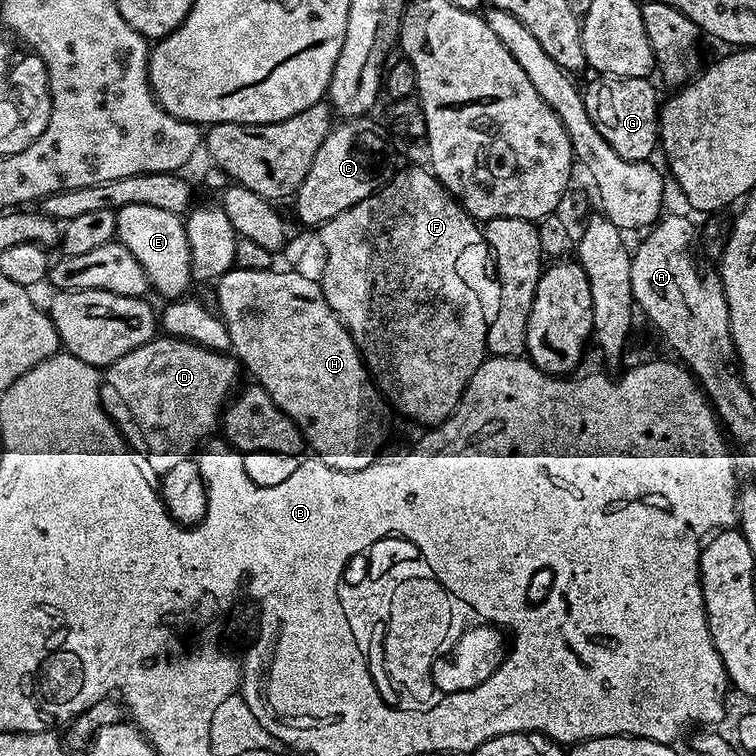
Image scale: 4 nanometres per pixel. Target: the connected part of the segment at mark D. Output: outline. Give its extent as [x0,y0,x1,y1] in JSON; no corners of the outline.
[106,334,237,457]

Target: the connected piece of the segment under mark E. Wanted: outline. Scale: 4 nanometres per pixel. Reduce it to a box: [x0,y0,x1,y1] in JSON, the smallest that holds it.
[115,206,193,298]

